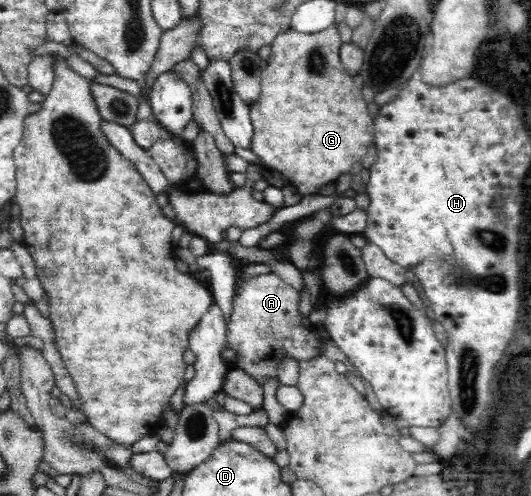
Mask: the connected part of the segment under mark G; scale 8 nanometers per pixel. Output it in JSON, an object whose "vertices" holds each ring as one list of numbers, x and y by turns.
{"vertices":[[334,24,328,29,324,29,314,34,300,34,296,30,290,29,280,36,275,38,275,41,270,45,272,47,272,54,267,60,268,66,263,70,261,74,261,93,259,101,249,106,249,115,253,125,252,141,250,141,250,150,253,151,262,162,263,167,268,170,278,171,287,177,290,181,290,185,296,187,302,195,320,195,320,189,328,183,337,182,341,174,349,173,351,167,356,162,362,162,368,147,374,142,374,129,375,125,373,118,368,114,367,103,363,99,362,93,356,84,354,84,353,78,346,72,346,69,342,66,339,52,340,47,343,45,337,25]]}

